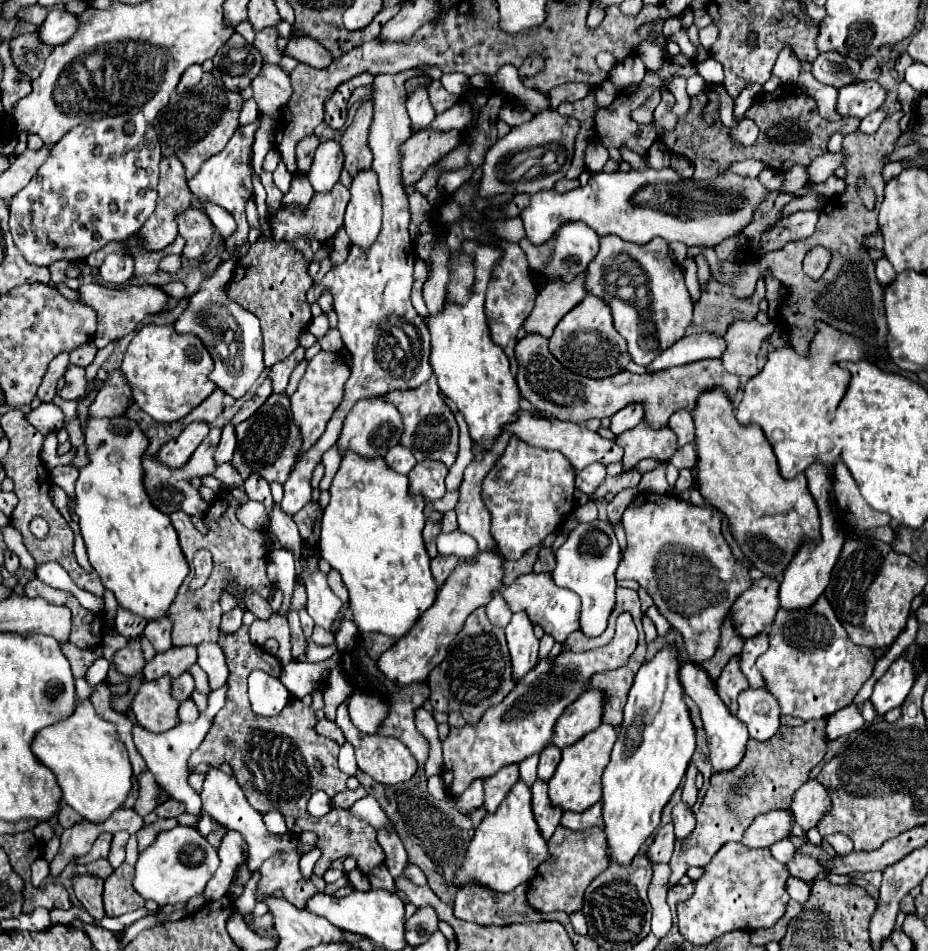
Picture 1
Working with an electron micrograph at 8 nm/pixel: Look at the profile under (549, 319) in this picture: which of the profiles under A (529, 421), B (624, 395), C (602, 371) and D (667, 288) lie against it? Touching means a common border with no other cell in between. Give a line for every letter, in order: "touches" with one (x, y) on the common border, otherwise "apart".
A: apart
B: touches (538, 334)
C: touches (565, 315)
D: touches (583, 284)

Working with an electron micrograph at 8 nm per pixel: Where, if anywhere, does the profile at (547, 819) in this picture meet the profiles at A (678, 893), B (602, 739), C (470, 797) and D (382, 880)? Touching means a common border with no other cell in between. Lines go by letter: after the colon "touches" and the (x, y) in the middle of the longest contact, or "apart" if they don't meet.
A: apart
B: touches (549, 799)
C: apart
D: apart

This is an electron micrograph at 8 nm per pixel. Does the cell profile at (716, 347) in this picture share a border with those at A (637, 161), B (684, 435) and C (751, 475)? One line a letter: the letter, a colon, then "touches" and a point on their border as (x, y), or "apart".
A: apart
B: apart
C: apart

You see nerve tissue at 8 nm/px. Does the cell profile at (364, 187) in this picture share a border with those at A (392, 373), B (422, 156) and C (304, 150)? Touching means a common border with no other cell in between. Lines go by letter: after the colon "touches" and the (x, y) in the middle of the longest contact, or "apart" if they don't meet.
A: touches (381, 213)
B: apart
C: apart

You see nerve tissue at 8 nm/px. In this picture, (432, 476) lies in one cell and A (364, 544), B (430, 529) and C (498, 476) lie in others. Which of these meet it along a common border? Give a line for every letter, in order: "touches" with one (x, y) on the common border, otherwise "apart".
A: touches (415, 492)
B: apart
C: apart

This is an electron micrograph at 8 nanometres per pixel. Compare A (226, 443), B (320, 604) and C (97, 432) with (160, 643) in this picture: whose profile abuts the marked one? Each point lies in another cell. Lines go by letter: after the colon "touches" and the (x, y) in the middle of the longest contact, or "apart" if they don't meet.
A: apart
B: apart
C: touches (158, 618)

